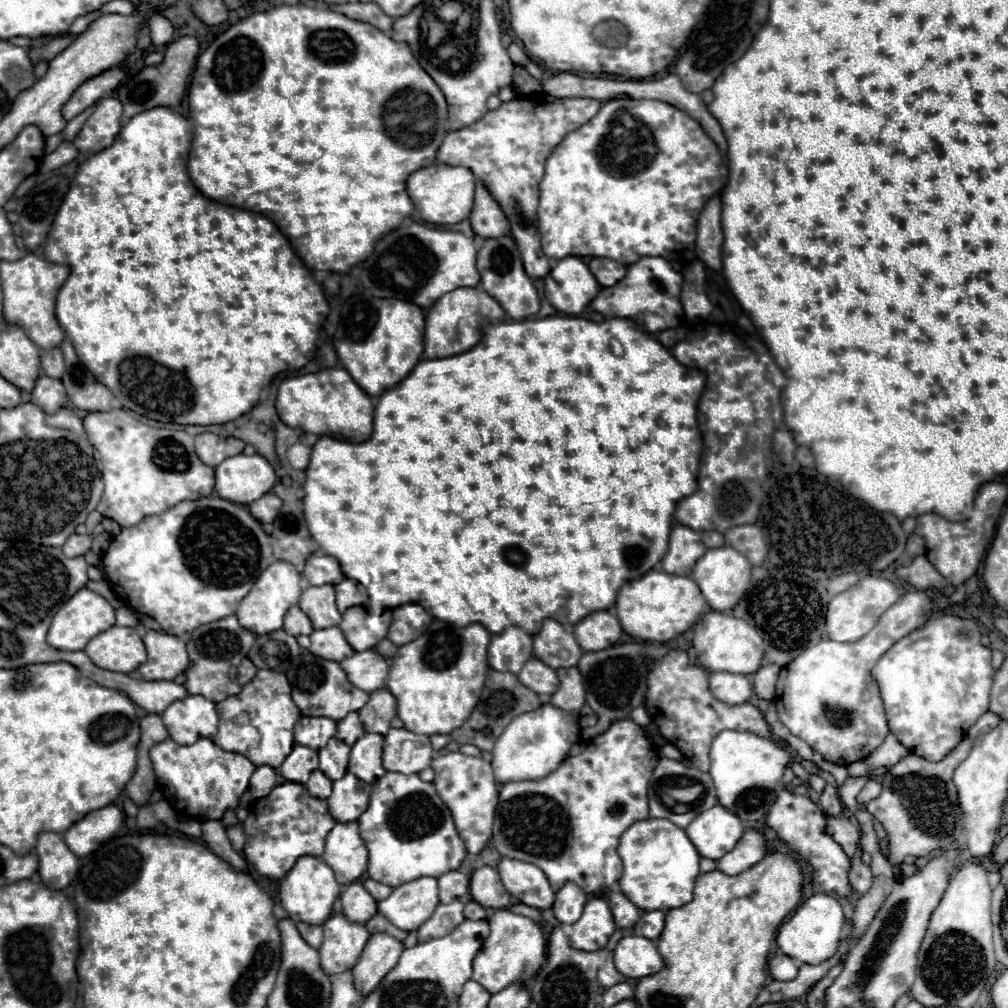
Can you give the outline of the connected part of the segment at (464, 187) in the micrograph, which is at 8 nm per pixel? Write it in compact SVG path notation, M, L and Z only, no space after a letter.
M434 163L430 167L422 167L408 177L408 195L416 205L420 217L432 225L454 225L468 219L474 203L474 187L476 177L468 167L452 167L444 163Z

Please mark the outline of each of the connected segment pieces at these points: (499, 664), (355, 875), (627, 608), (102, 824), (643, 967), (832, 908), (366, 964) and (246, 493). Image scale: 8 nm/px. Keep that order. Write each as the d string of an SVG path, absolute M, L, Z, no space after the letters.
M516 625L492 635L488 645L488 663L496 671L518 673L532 657L532 637Z
M336 823L326 837L326 851L322 859L332 867L336 881L348 885L360 879L366 871L368 849L358 833L358 823Z
M650 571L638 581L630 581L618 591L616 615L624 631L636 639L666 643L676 635L686 633L704 613L706 599L700 595L700 587L690 577L670 575L664 571Z
M108 805L96 811L90 811L84 819L74 823L66 833L64 841L70 851L78 857L92 853L100 843L108 841L124 823L124 813L116 805Z
M624 935L614 949L614 967L626 979L642 979L658 973L664 961L656 945L640 935Z
M816 893L808 901L804 901L786 923L782 923L782 927L778 929L776 941L778 941L778 947L788 957L800 963L816 965L816 963L830 959L836 953L838 943L840 943L842 925L844 925L844 913L842 913L838 899L828 893Z
M388 933L370 935L356 967L352 967L354 985L364 995L368 995L384 979L384 975L390 969L394 969L402 951L404 951L404 945L400 939L396 939Z
M234 455L216 467L216 493L232 503L248 505L266 495L276 483L274 469L262 455Z

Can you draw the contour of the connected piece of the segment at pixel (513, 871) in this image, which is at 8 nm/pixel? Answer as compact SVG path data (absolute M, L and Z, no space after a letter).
M500 857L496 871L502 877L504 887L524 905L536 909L550 909L556 893L552 891L546 875L532 863Z

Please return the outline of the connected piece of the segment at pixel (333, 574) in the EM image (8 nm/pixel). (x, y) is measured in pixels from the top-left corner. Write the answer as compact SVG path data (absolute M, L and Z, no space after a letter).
M312 553L308 557L304 567L304 577L308 579L310 585L326 585L326 583L336 585L344 579L338 561L324 553Z

